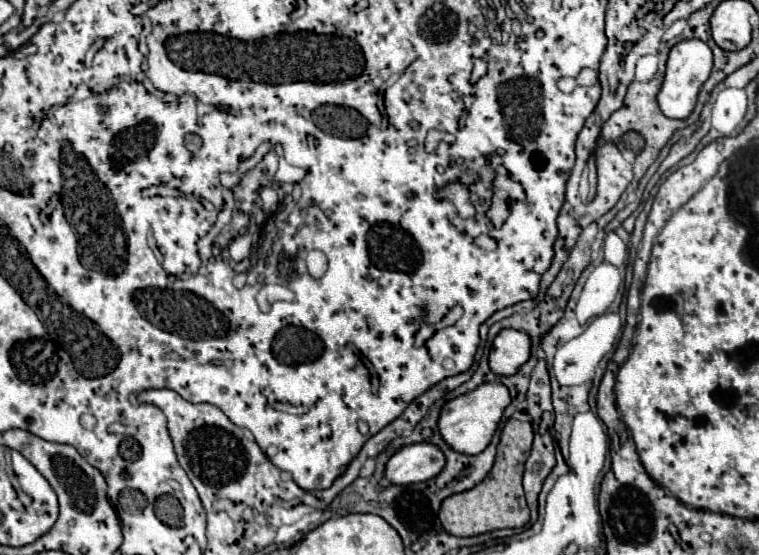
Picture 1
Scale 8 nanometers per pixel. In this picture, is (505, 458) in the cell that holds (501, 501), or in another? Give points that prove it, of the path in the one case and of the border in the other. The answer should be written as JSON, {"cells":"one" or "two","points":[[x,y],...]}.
{"cells":"one","points":[[507,478]]}

